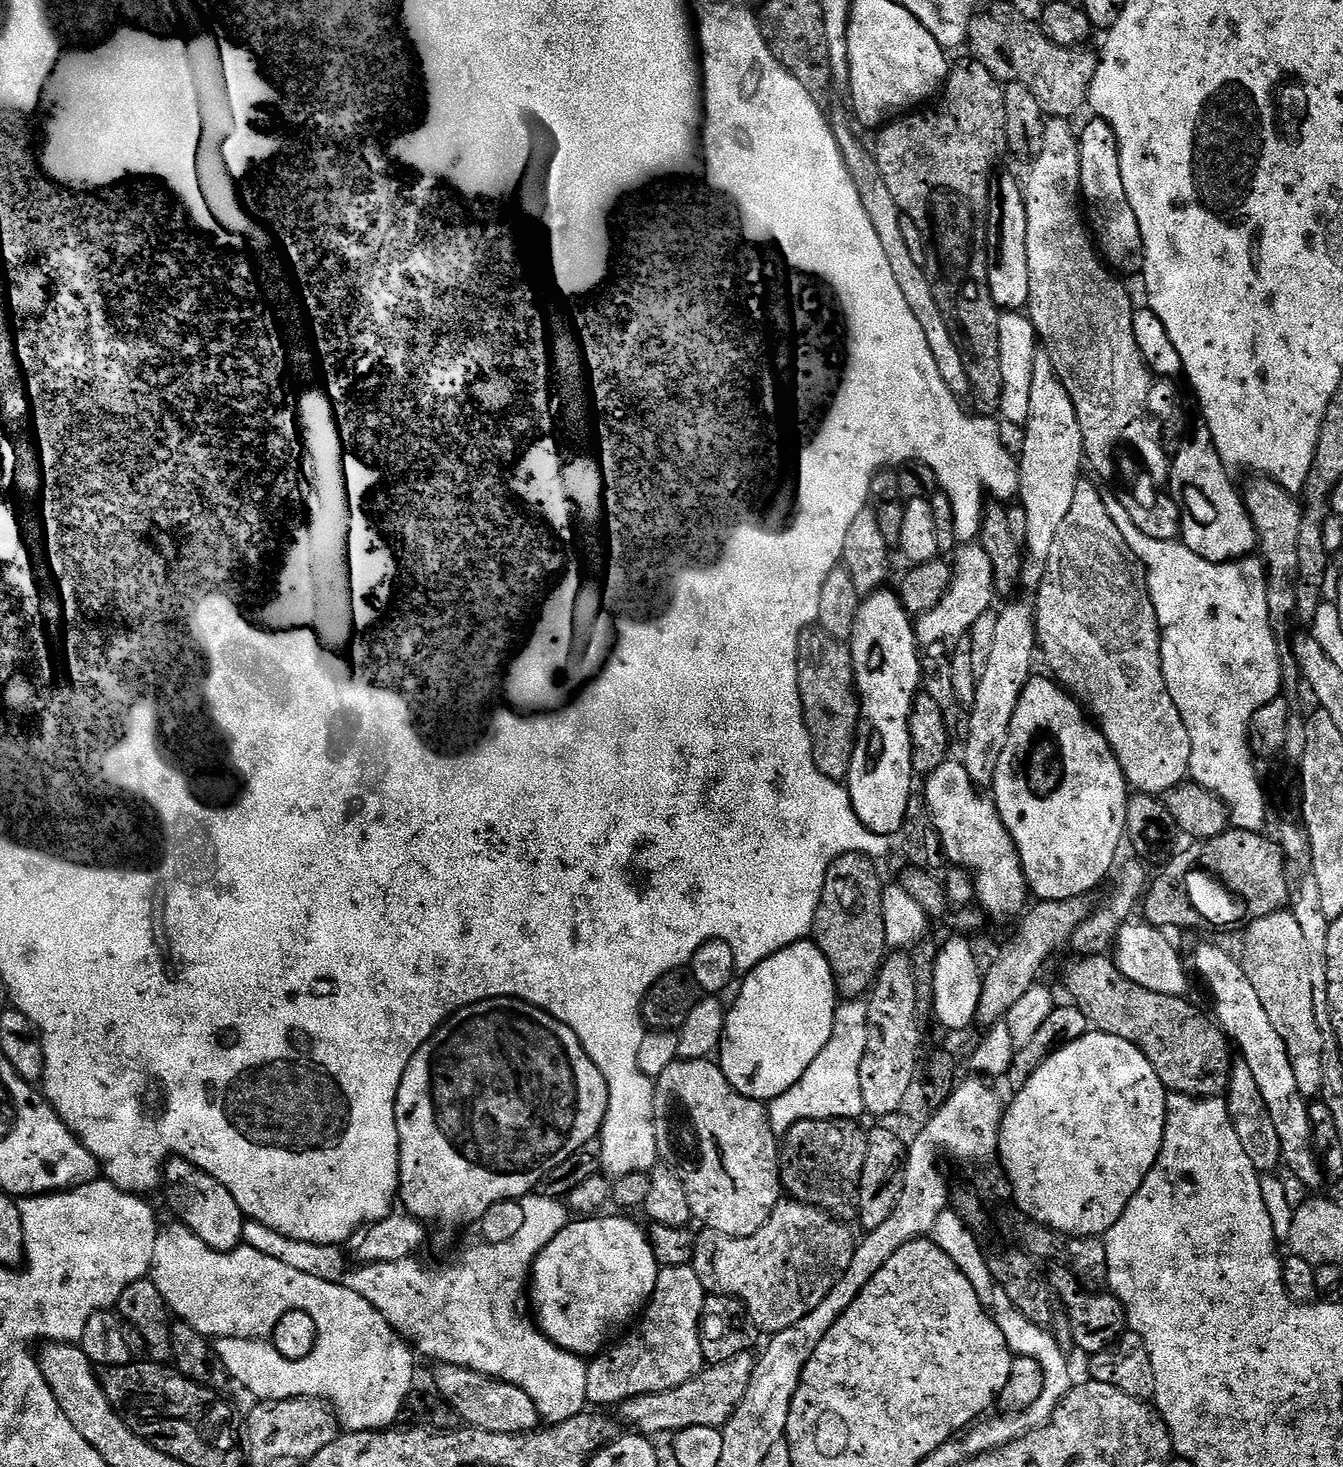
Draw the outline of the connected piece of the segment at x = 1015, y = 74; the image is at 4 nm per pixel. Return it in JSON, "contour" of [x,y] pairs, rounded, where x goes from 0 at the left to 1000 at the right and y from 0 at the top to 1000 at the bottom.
{"contour":[[[739,2],[737,5],[739,11],[727,10],[721,18],[720,32],[724,33],[723,40],[731,42],[731,45],[734,45],[734,48],[737,48],[737,50],[740,50],[740,53],[748,58],[760,57],[766,60],[776,76],[781,80],[798,80],[804,73],[806,74],[810,70],[812,59],[815,56],[818,43],[817,36],[812,35],[812,32],[810,31],[803,33],[788,31],[785,29],[782,29],[782,26],[779,26],[779,23],[776,23],[774,16],[769,12],[768,14],[767,12],[762,11],[758,6],[753,5],[751,3],[741,3]]]}

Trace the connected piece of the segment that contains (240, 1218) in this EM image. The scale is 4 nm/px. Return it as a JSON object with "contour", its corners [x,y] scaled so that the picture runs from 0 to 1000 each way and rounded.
{"contour":[[[129,788],[121,797],[121,810],[126,825],[134,829],[133,834],[141,838],[153,849],[160,853],[174,853],[179,850],[183,830],[177,819],[174,819],[174,814],[171,814],[162,803],[153,800],[153,798],[144,795],[144,792]]]}

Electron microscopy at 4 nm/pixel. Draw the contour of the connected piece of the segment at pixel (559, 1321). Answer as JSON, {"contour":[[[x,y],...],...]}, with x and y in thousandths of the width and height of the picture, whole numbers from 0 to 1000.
{"contour":[[[450,828],[427,831],[402,853],[395,868],[395,889],[396,886],[399,891],[398,899],[402,907],[418,920],[433,926],[443,925],[453,915],[453,910],[462,907],[462,903],[470,903],[479,895],[488,876],[490,862],[482,839],[467,832],[467,828]]]}

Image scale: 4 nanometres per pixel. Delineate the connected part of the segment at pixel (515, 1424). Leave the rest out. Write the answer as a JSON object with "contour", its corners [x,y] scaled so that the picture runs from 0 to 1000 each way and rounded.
{"contour":[[[325,929],[324,933],[325,936],[322,938],[322,942],[325,943],[324,948],[340,962],[340,966],[348,973],[368,975],[368,978],[380,978],[398,976],[403,970],[398,956],[395,956],[395,950],[392,950],[392,948],[386,948],[386,945],[380,942],[356,937],[344,931]]]}

